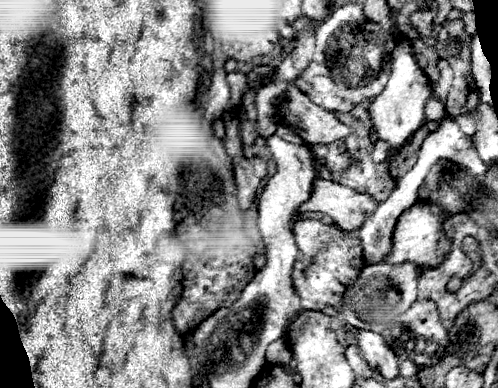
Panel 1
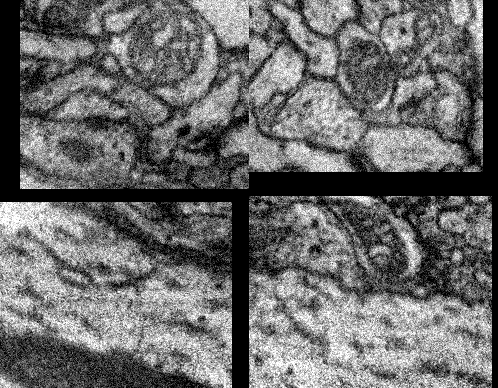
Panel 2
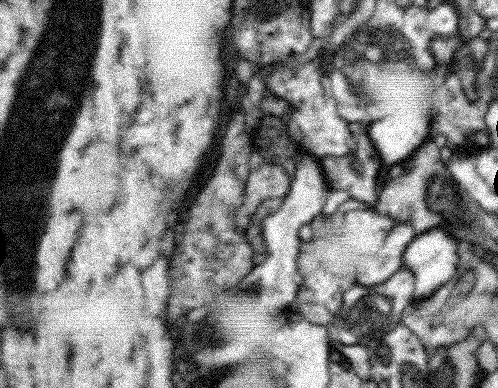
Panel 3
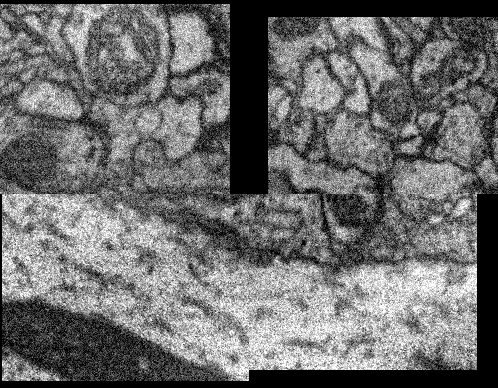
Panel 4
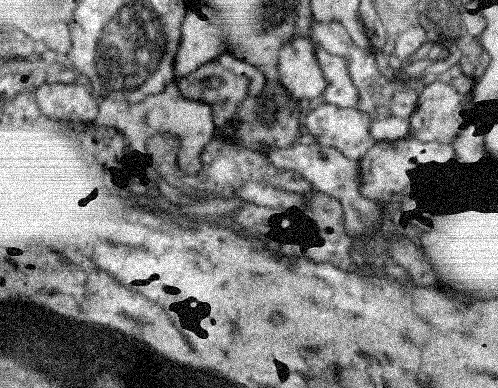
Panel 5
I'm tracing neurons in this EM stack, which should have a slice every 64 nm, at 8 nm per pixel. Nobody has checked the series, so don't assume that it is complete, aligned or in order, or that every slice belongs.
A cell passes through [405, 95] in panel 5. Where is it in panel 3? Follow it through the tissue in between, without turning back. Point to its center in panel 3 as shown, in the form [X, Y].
[357, 357]

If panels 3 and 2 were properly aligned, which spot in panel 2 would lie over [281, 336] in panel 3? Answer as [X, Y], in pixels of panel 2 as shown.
[378, 166]

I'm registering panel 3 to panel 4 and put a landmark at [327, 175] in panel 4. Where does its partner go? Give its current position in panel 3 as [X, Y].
[290, 253]

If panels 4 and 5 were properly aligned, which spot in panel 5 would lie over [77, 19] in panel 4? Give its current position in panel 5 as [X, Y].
[85, 23]

